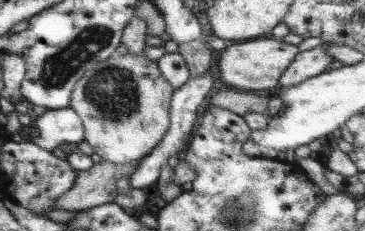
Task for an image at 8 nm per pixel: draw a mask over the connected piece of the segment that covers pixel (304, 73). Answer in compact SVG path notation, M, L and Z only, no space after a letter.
M322 43L320 46L298 52L291 64L281 74L278 88L290 88L304 82L306 79L318 76L325 72L327 65L333 60L324 52L330 44Z

